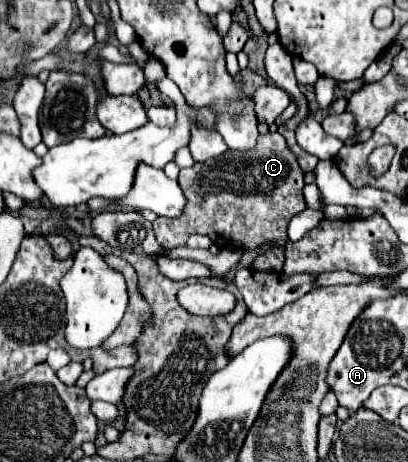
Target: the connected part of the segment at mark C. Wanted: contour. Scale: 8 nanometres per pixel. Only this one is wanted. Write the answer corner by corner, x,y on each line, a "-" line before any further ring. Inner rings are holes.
279,132
261,134
257,146
251,150
227,150
219,158
183,168
177,182
187,198
181,216
155,218
153,222
155,238
163,248
183,246
195,232
209,236
217,246
229,242
241,250
255,248
265,240
277,240
277,248
259,256
253,266
267,272
281,272
287,224
297,212
305,210
307,204
303,200
303,170
-
251,188
273,188
273,192
251,192

